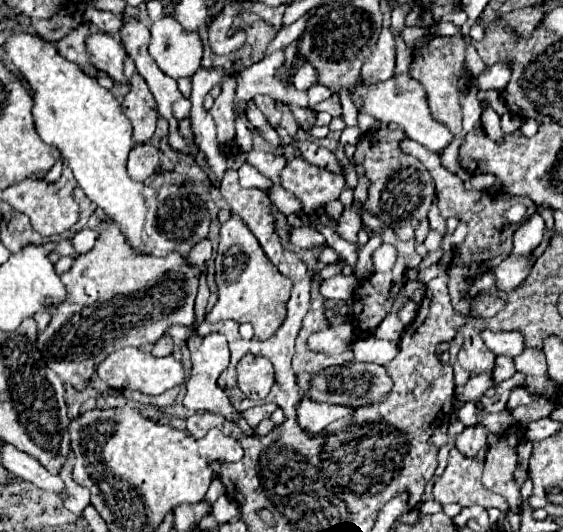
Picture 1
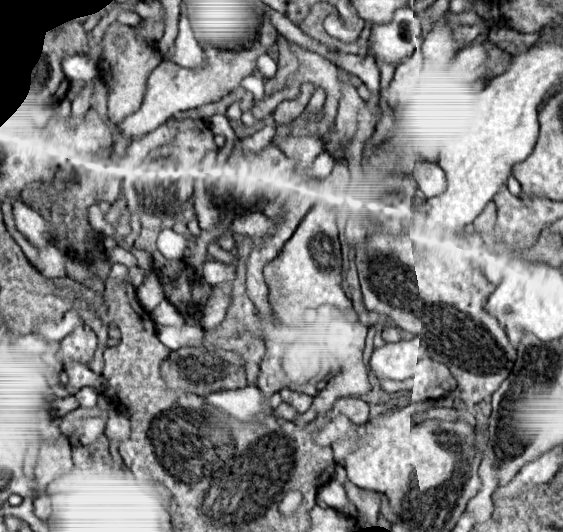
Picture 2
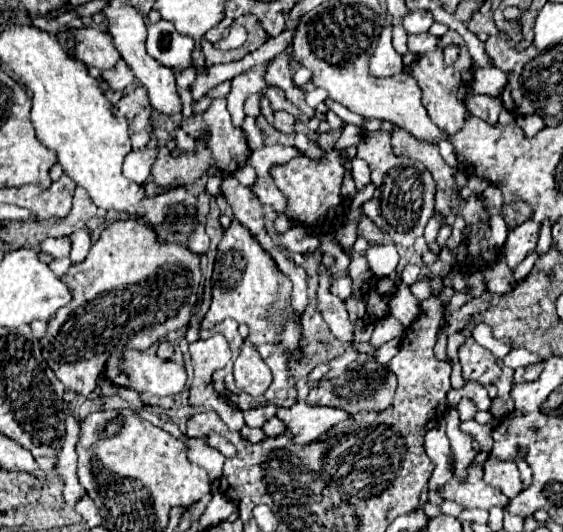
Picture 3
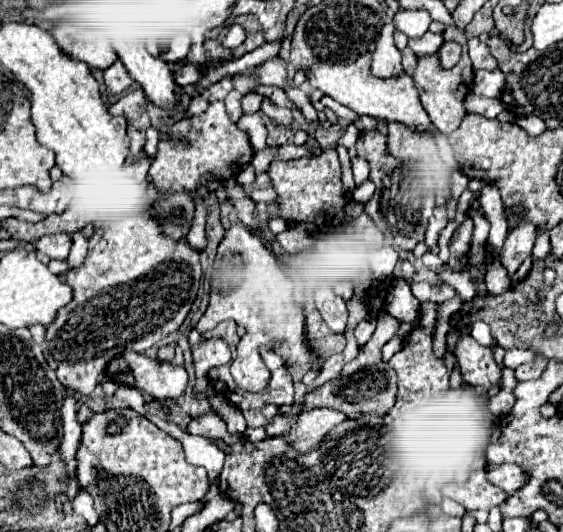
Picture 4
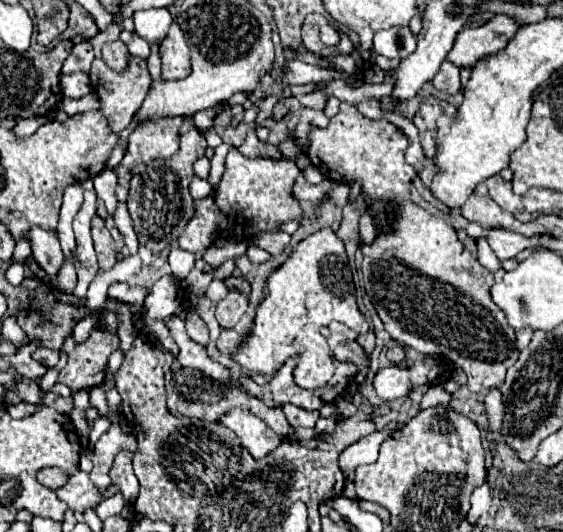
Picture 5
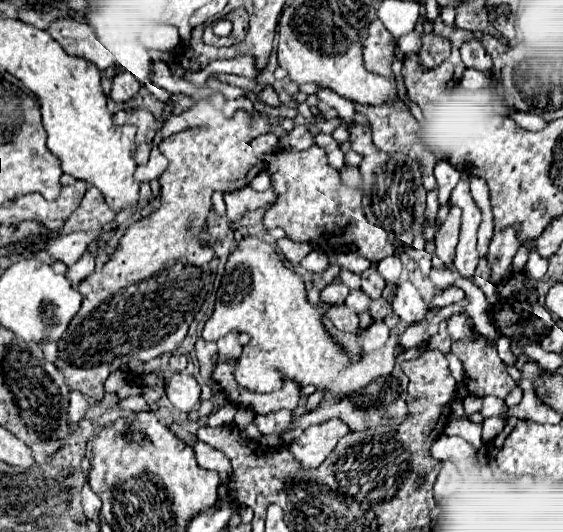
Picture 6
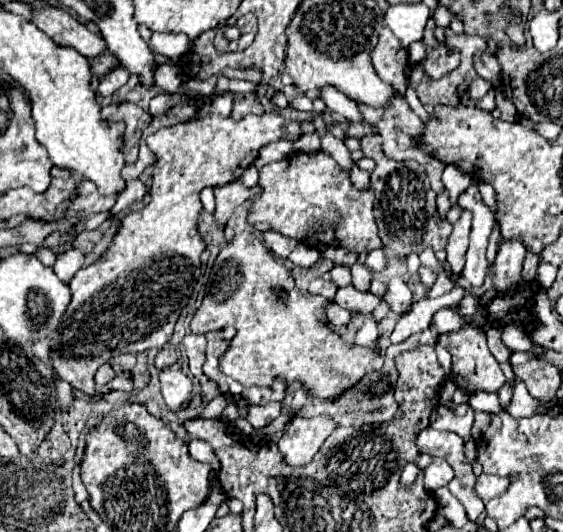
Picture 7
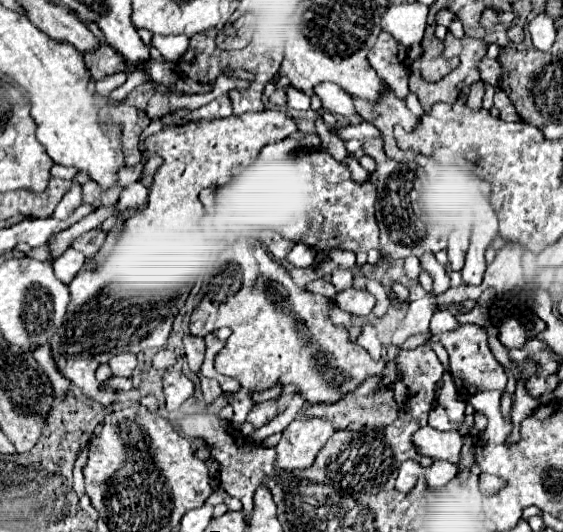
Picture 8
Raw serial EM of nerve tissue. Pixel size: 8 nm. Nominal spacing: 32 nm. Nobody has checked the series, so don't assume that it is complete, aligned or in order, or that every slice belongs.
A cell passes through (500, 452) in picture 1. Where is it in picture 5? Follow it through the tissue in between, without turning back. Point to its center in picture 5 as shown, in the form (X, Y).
(51, 477)

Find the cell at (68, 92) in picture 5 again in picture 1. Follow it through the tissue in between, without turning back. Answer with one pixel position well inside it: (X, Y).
(495, 78)

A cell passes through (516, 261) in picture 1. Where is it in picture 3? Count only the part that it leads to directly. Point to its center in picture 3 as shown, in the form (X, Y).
(500, 279)

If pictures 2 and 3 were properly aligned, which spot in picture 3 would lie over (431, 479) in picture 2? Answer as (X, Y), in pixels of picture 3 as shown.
(123, 468)

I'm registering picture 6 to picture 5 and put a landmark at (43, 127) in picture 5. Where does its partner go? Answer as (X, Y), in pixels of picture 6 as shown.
(509, 120)

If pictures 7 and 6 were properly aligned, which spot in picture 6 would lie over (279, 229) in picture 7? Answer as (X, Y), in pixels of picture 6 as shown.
(289, 236)

